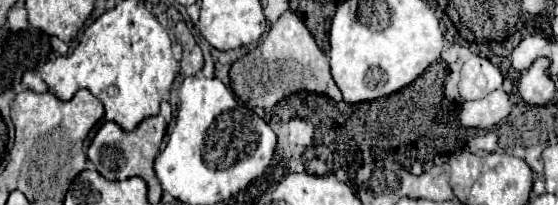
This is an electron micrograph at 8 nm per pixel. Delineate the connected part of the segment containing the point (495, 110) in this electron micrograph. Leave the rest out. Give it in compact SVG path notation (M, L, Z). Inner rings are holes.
M494 90L486 98L462 104L460 124L470 128L492 128L510 114L510 98L504 90Z

